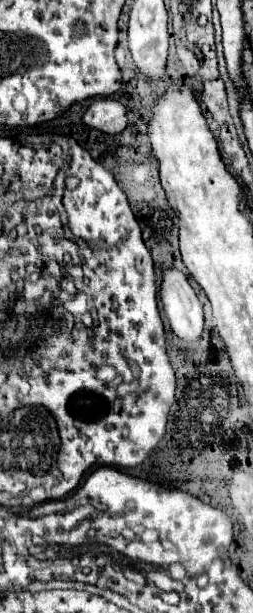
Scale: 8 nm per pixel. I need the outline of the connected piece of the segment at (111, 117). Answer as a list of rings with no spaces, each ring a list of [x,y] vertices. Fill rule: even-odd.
[[[97,98],[83,114],[83,122],[103,134],[121,134],[127,126],[127,110],[113,98]]]

